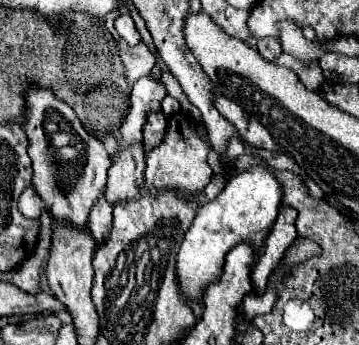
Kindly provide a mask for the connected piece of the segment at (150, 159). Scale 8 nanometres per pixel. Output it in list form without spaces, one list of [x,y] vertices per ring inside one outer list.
[[[177,112],[173,116],[169,116],[167,120],[167,128],[165,128],[165,138],[159,146],[151,148],[145,156],[145,184],[151,192],[155,192],[157,188],[173,188],[179,190],[183,194],[193,194],[201,200],[201,192],[203,188],[209,184],[213,170],[207,162],[209,152],[213,150],[209,138],[203,138],[199,134],[199,126],[193,122],[193,118],[187,112]]]

